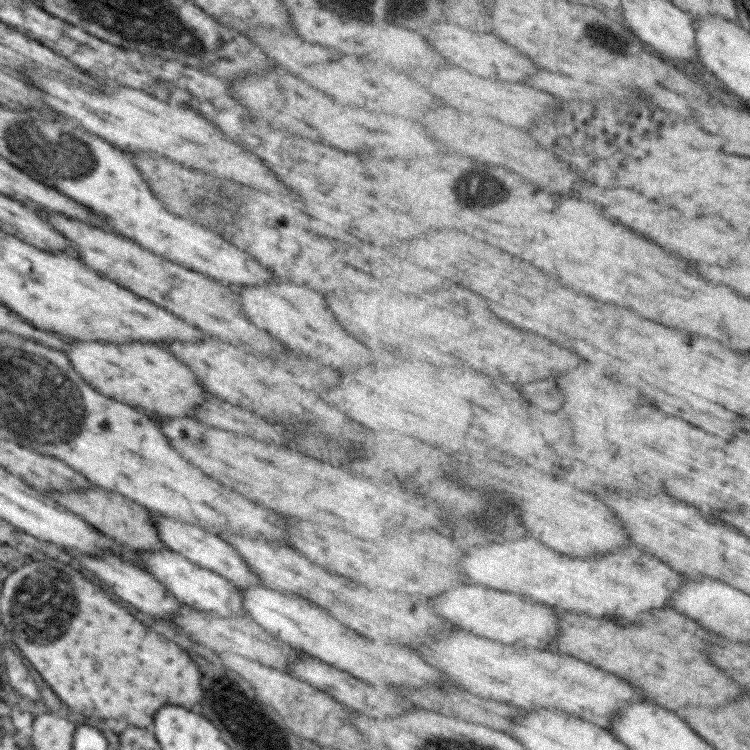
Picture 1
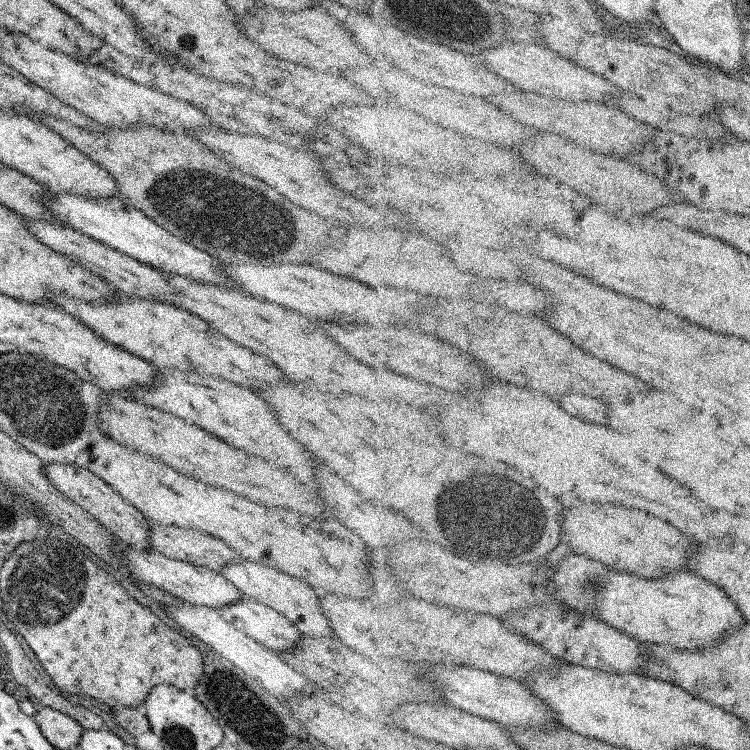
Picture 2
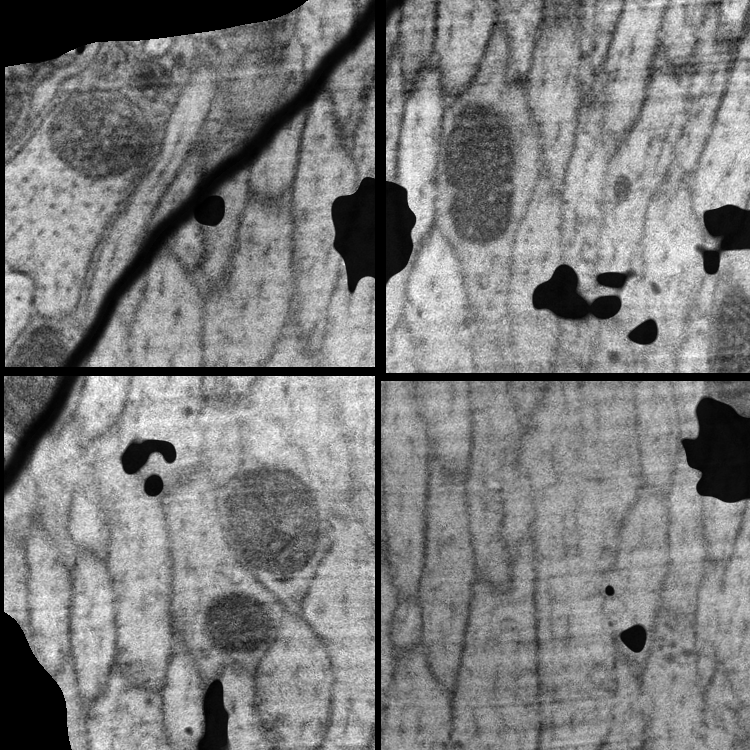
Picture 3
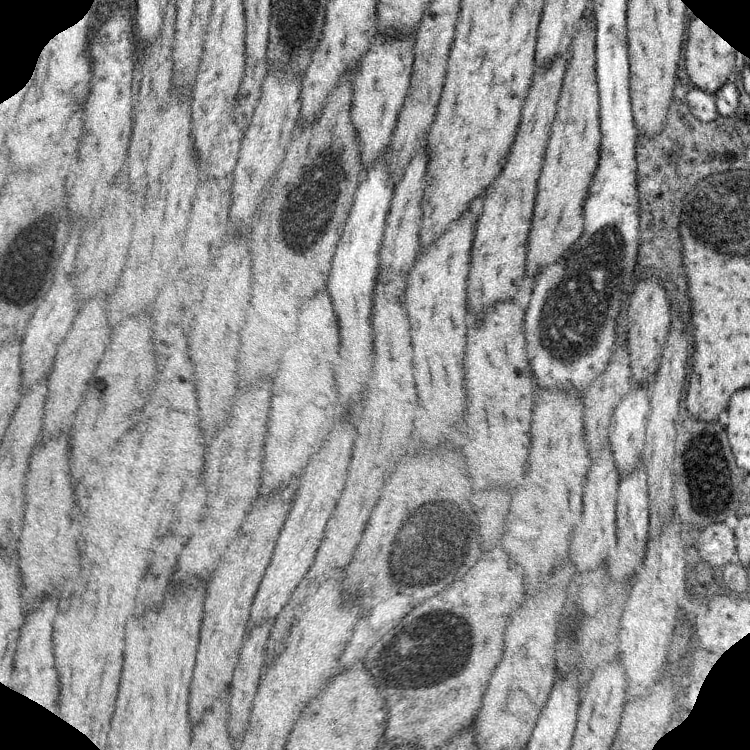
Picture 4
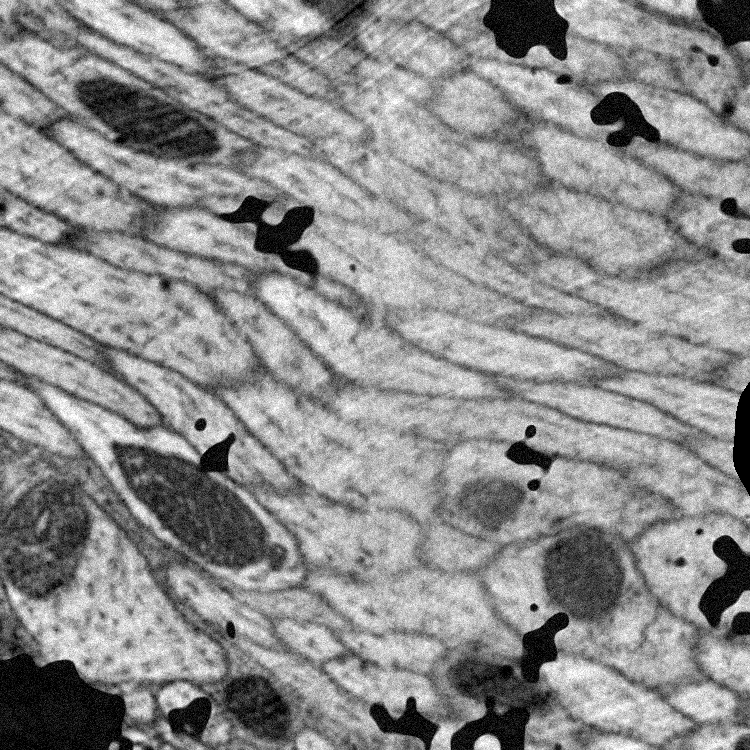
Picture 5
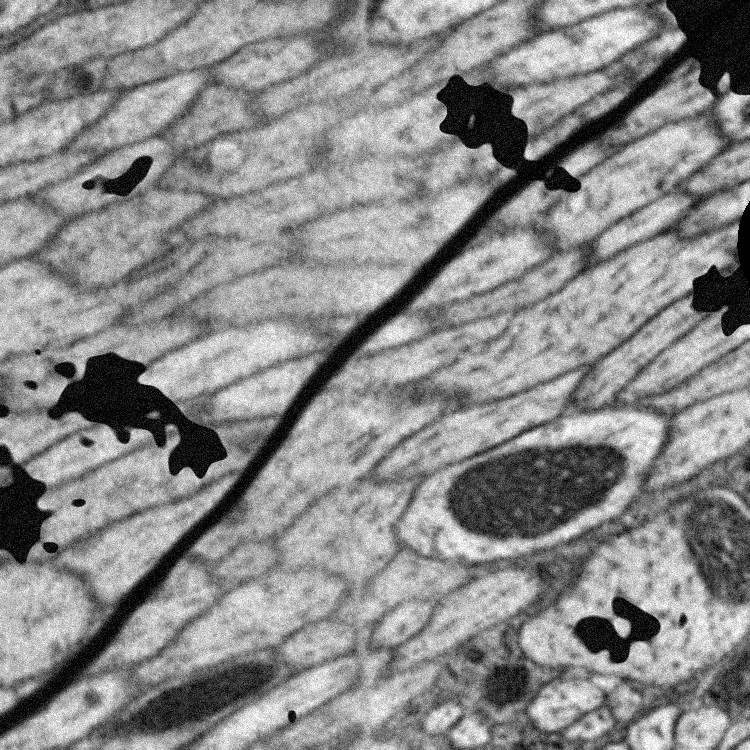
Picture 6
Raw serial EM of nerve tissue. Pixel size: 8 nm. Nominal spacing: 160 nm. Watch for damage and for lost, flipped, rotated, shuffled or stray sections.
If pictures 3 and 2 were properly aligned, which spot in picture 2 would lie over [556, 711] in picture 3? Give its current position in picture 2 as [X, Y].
[745, 308]

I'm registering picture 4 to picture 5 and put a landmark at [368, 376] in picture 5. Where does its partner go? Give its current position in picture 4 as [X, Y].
[370, 379]

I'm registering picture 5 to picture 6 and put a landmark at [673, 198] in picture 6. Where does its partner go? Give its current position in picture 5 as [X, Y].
[61, 226]

